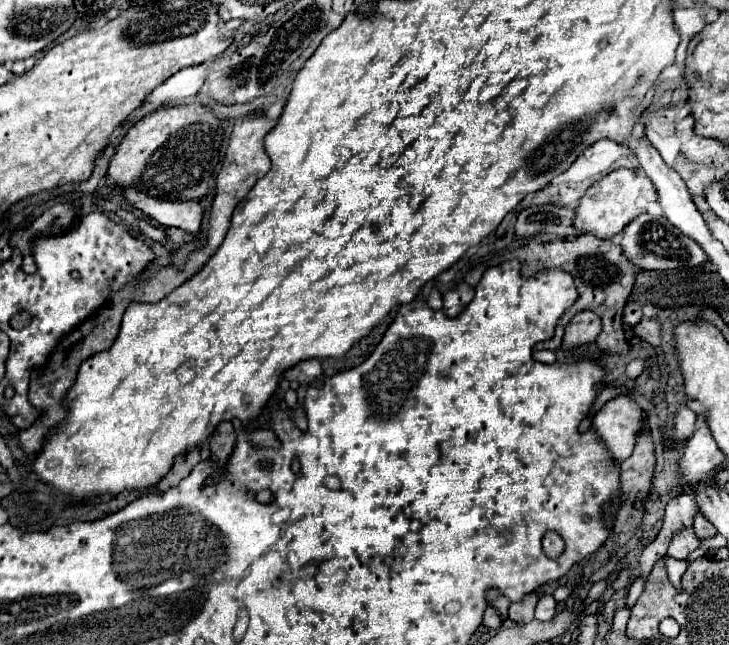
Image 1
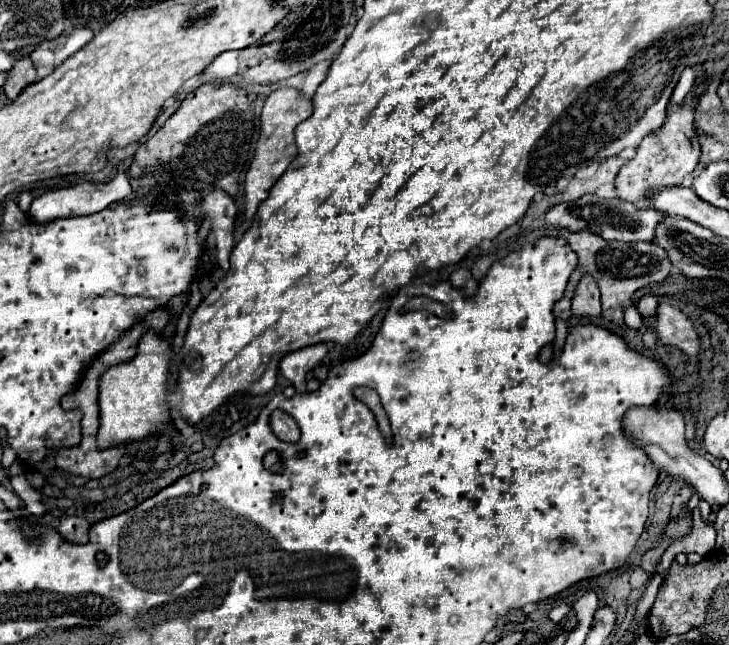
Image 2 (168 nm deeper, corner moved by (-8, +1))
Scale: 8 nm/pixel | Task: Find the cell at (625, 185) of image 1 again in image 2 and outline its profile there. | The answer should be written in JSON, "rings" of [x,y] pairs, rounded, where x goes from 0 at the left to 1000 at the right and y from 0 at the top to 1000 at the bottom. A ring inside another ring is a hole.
{"rings":[[[964,129],[953,138],[953,144],[945,144],[942,153],[937,157],[934,169],[926,175],[918,175],[909,197],[898,206],[890,209],[877,228],[871,247],[866,247],[860,256],[852,259],[849,271],[844,274],[844,296],[846,305],[868,315],[871,321],[896,321],[893,309],[893,293],[901,290],[920,290],[920,287],[934,287],[937,274],[948,268],[956,253],[959,253],[959,222],[956,222],[956,203],[951,197],[951,157],[956,147],[964,141]]]}

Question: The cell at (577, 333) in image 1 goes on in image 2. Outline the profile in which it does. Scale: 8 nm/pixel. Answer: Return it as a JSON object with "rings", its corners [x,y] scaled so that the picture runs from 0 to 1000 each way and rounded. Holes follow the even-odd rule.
{"rings":[[[802,426],[789,448],[789,460],[783,467],[783,482],[789,491],[824,491],[824,460],[816,436]]]}

